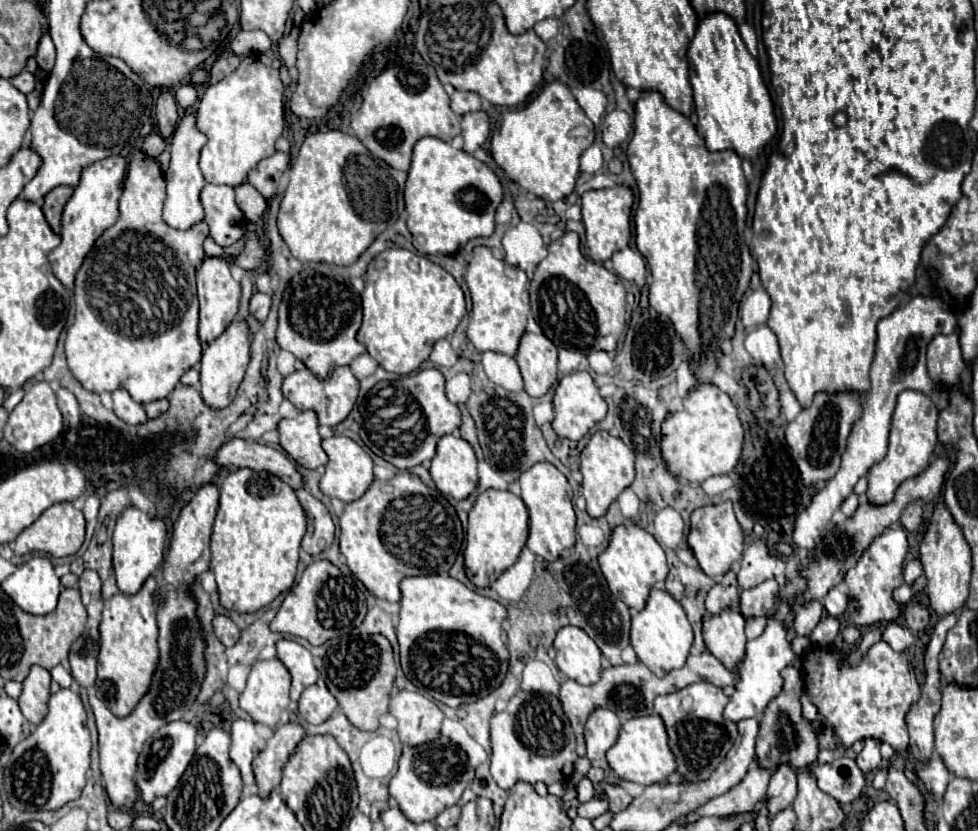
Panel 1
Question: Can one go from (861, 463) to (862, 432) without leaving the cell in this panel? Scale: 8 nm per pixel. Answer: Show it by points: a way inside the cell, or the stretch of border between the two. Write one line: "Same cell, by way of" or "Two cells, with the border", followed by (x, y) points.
Same cell, by way of (855, 448)

